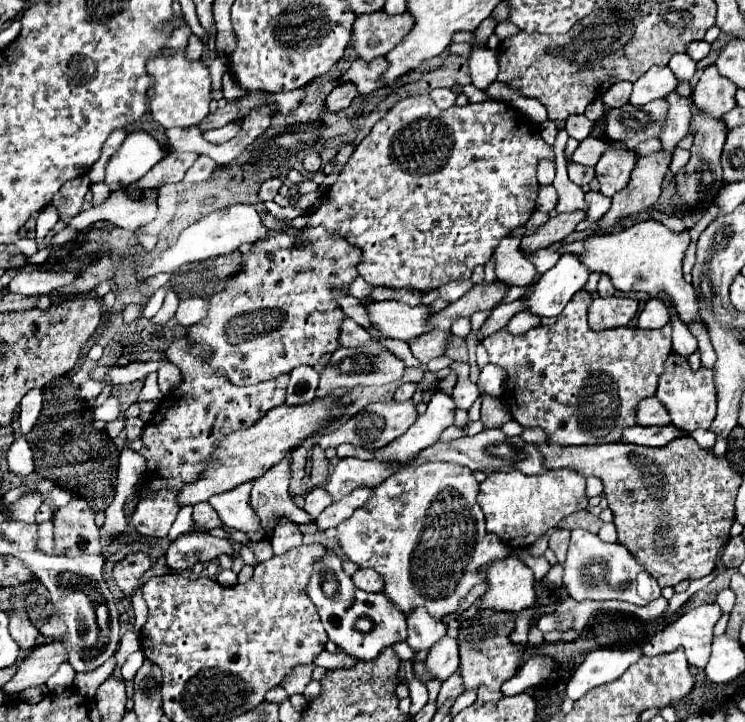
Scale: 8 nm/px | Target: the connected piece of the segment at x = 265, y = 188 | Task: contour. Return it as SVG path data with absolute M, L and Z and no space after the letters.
M269 179L269 181L265 181L265 183L261 185L261 189L259 189L261 201L271 201L271 199L277 195L277 191L279 191L281 185L283 185L281 179Z

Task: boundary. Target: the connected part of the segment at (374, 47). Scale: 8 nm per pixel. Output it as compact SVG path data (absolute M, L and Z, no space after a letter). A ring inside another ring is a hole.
M375 11L371 15L357 15L353 23L353 51L357 59L371 61L375 57L387 55L413 27L413 15L409 11L399 15L389 15L387 11Z

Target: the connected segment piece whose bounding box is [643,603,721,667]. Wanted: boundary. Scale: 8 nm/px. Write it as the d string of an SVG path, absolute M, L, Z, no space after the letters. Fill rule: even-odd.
M707 603L707 605L699 605L695 609L689 609L687 613L683 613L677 621L669 623L661 633L653 635L645 645L643 645L643 655L659 655L659 653L667 653L667 651L675 651L679 647L683 647L689 665L695 667L705 667L705 663L709 661L709 653L711 653L711 641L713 641L713 627L721 617L721 609L717 603Z

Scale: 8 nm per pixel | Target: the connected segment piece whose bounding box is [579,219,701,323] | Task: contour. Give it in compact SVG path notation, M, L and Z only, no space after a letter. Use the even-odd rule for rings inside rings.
M647 219L641 223L635 223L633 227L621 229L619 233L593 233L585 241L585 253L579 255L581 261L591 269L599 273L607 273L619 291L645 291L645 293L667 293L673 299L673 305L681 317L683 323L691 323L699 317L699 307L695 301L693 285L683 281L681 273L681 259L689 245L689 233L673 233L663 223Z

